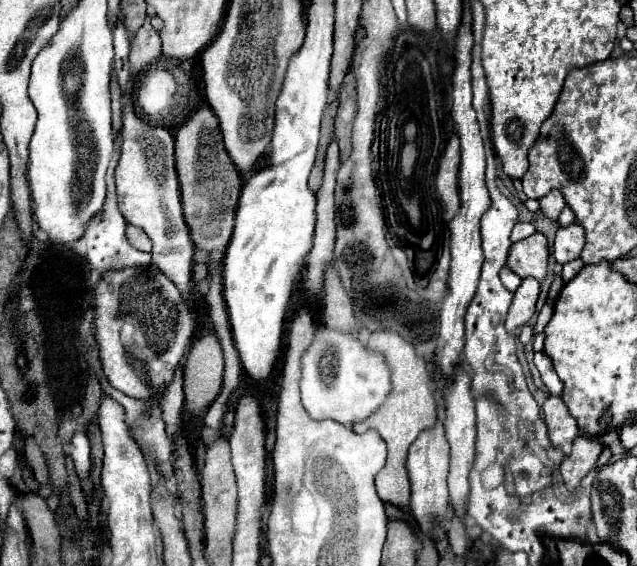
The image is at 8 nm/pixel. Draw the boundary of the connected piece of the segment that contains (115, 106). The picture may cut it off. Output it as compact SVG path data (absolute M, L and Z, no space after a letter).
M112 77L110 91L112 91L112 125L114 125L114 131L120 131L122 129L122 93L116 77Z

